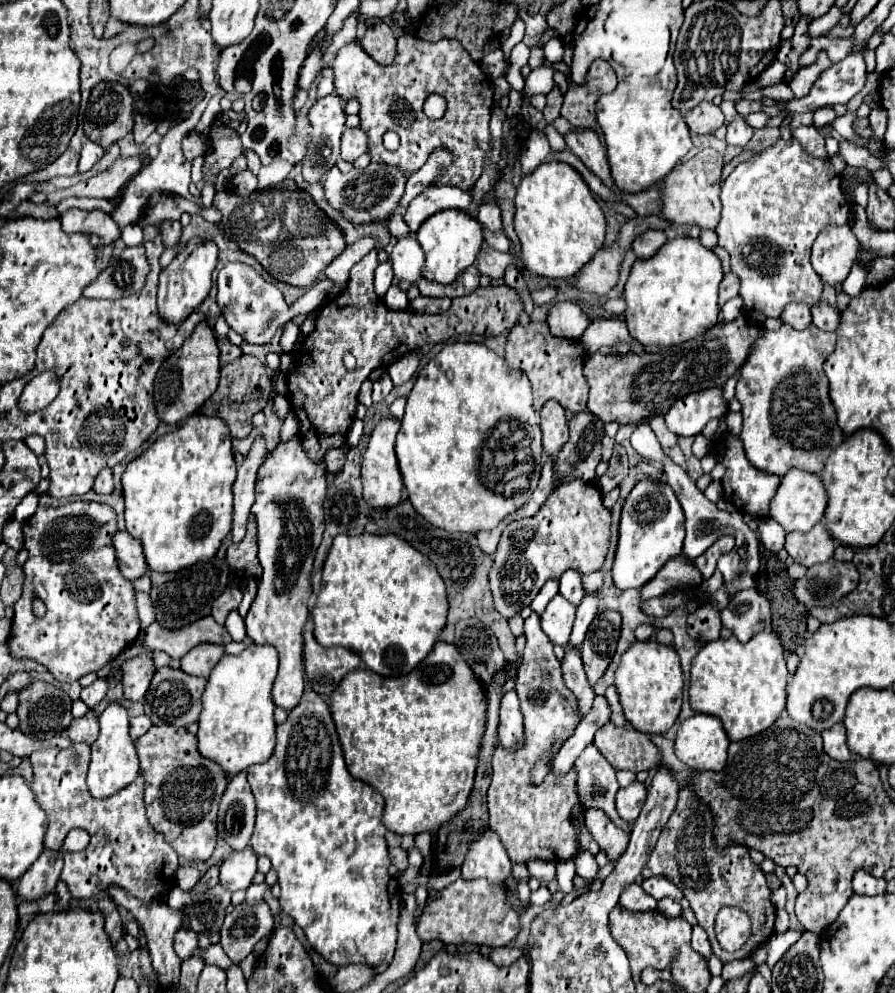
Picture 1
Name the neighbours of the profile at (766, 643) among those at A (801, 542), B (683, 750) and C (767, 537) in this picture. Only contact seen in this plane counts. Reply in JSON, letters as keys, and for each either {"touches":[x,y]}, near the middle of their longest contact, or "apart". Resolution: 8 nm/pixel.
{"A":"apart","B":{"touches":[718,720]},"C":"apart"}

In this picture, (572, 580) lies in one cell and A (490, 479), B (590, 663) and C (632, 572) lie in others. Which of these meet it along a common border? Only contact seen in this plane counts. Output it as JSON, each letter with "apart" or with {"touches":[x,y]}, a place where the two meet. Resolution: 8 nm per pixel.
{"A":"apart","B":"apart","C":"apart"}

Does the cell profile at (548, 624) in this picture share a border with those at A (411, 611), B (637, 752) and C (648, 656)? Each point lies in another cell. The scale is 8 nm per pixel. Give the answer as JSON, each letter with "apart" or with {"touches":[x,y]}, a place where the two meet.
{"A":"apart","B":"apart","C":"apart"}

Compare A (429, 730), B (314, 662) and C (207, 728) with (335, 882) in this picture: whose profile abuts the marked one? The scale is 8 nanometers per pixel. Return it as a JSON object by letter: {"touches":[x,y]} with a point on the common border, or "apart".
{"A":{"touches":[349,771]},"B":{"touches":[317,693]},"C":{"touches":[270,755]}}

